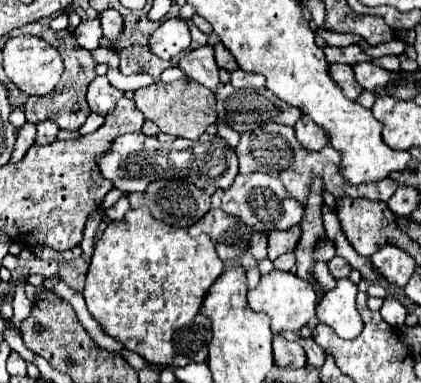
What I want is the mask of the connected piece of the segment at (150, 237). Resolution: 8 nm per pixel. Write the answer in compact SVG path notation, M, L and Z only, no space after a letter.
M140 208L130 210L124 220L114 220L106 226L96 242L82 294L94 320L108 336L124 344L124 348L138 352L144 360L156 366L186 366L190 362L206 360L210 328L206 326L206 320L202 320L200 326L194 324L194 320L208 286L220 274L222 260L206 234L192 238L184 228L166 226L162 220L152 218L148 210Z

